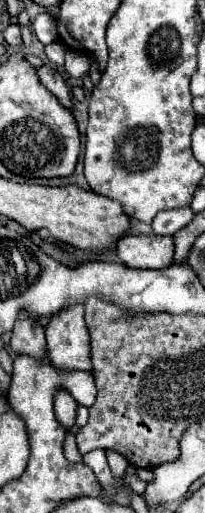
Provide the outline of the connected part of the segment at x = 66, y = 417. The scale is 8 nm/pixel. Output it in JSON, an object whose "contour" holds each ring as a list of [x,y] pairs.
{"contour":[[[57,390],[55,394],[55,416],[67,430],[75,424],[75,400],[67,390]]]}

